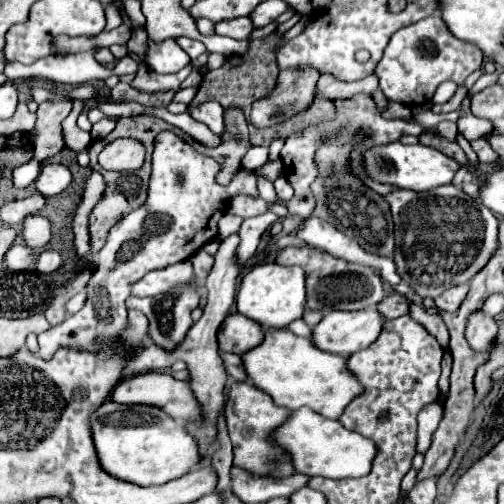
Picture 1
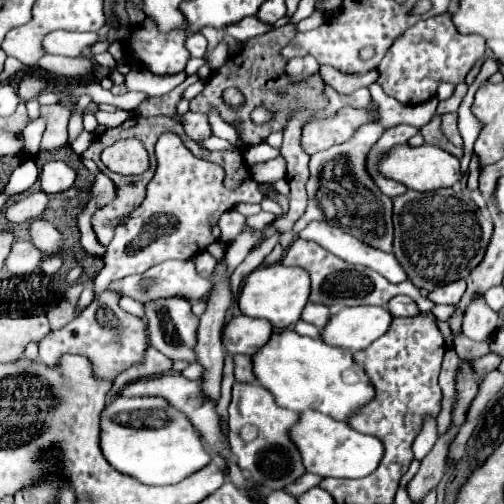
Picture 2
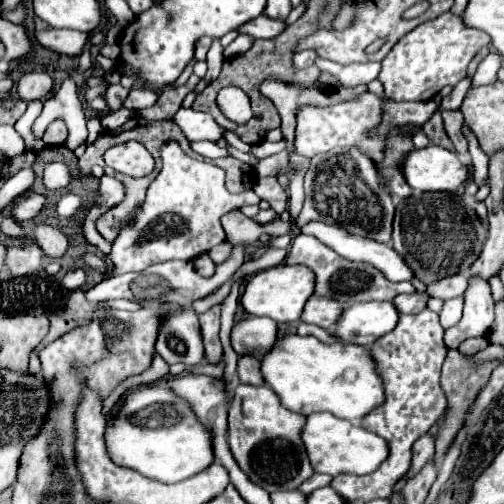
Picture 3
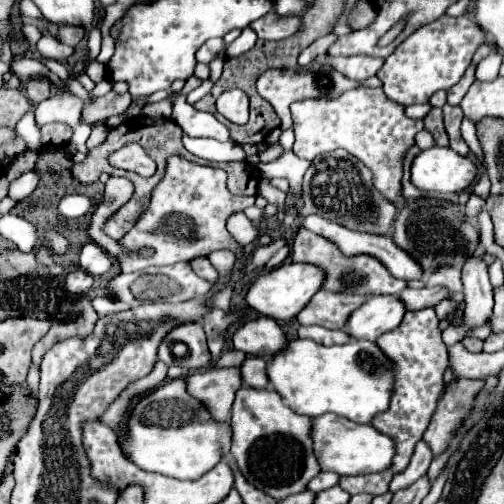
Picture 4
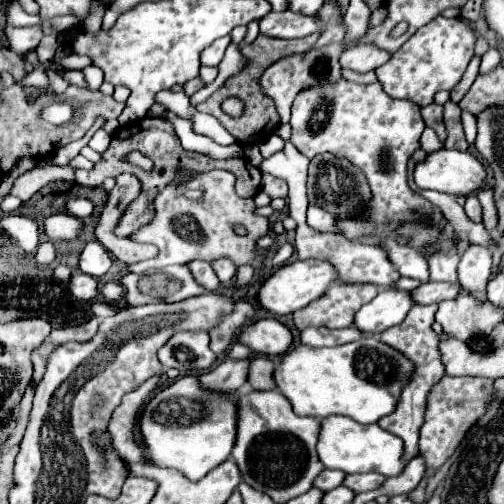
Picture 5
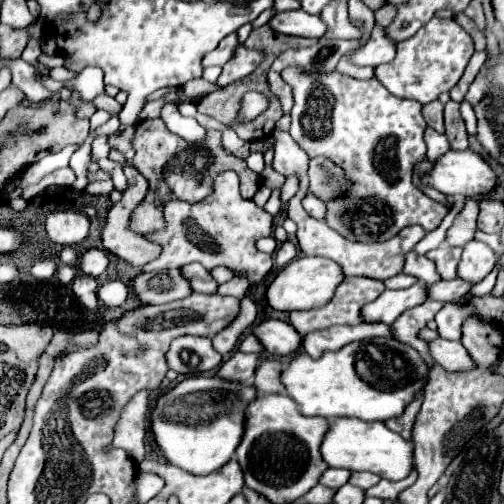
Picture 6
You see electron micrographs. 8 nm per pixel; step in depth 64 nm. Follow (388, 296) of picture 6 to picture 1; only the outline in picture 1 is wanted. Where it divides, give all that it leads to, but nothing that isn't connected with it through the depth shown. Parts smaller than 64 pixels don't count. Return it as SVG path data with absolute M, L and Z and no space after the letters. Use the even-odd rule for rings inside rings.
M374 310L330 312L312 328L312 342L324 352L348 358L350 354L368 348L380 334L384 318Z

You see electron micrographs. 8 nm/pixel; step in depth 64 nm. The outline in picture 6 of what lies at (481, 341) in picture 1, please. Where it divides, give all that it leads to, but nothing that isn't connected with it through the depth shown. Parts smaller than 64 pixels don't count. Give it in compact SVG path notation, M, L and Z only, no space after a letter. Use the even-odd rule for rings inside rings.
M470 240L462 252L462 260L458 264L458 276L462 280L468 280L470 284L480 284L486 278L486 274L492 272L494 264L496 254L486 244Z

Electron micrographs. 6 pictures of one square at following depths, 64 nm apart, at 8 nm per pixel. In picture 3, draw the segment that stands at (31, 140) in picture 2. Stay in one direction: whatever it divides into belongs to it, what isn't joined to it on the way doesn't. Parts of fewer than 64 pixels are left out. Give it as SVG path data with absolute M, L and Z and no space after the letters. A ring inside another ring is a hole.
M70 74L60 90L44 100L44 110L42 114L36 118L34 126L32 126L32 134L36 138L42 138L46 126L56 120L62 118L66 122L68 128L68 138L65 146L74 151L80 144L86 141L88 132L86 132L86 114L82 110L82 98L76 92L76 78L74 74ZM76 138L76 140L74 140Z

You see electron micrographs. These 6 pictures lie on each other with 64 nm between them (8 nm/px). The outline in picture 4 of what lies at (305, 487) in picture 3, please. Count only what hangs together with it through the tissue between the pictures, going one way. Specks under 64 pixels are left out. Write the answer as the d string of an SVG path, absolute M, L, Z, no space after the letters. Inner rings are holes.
M320 472L316 478L312 478L308 482L308 490L310 492L320 492L320 490L326 490L326 488L332 488L334 484L338 484L338 474L332 474L332 472Z

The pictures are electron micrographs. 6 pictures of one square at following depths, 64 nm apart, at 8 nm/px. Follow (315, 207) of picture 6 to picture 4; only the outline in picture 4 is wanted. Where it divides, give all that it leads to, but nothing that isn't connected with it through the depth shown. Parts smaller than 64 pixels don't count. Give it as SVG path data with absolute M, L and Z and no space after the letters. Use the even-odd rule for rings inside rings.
M308 216L308 220L302 222L304 228L308 228L310 232L318 234L318 236L326 236L326 240L332 240L332 244L336 244L340 248L340 252L344 252L344 256L358 256L358 254L366 254L366 256L376 256L376 260L380 260L380 264L388 266L388 272L392 272L394 278L400 278L400 280L420 280L422 278L422 270L420 266L404 252L400 250L392 238L388 236L376 236L376 234L362 234L362 232L354 232L354 230L348 230L336 222L330 222L330 220L324 220L320 216Z

